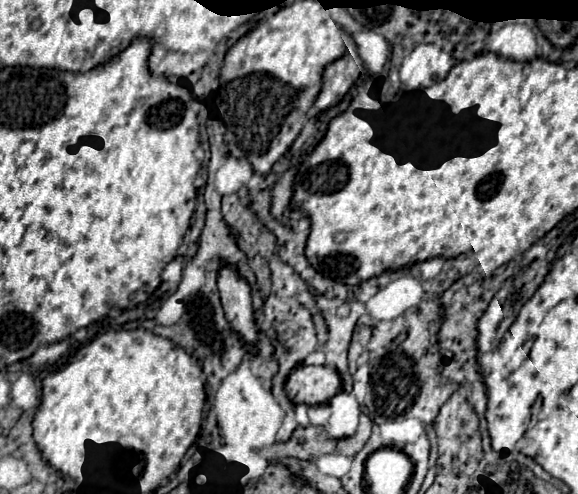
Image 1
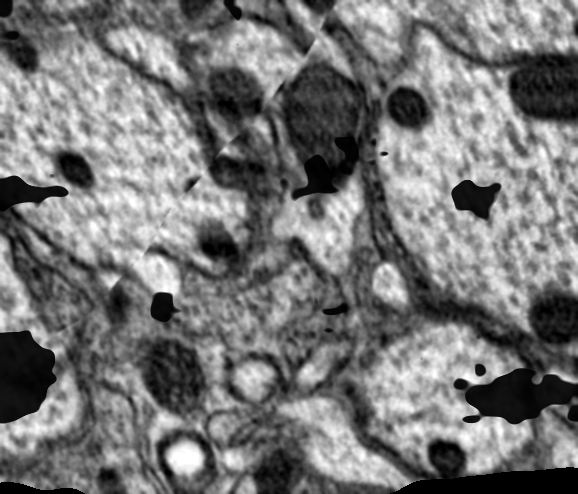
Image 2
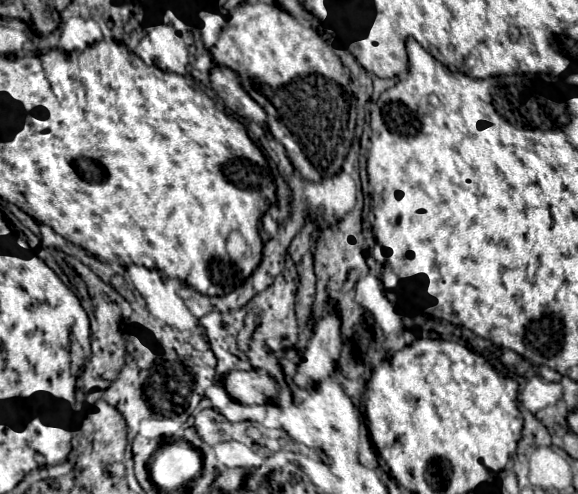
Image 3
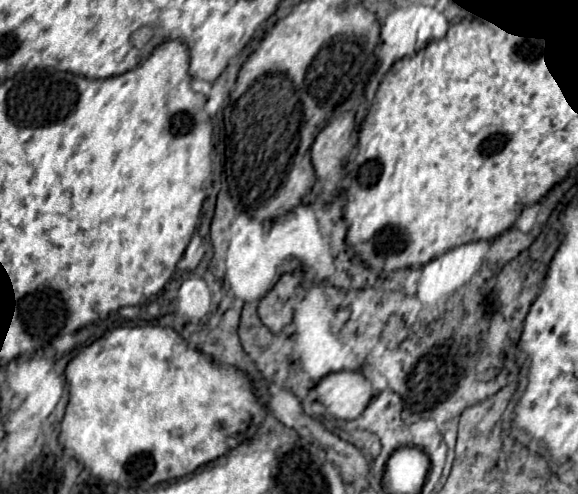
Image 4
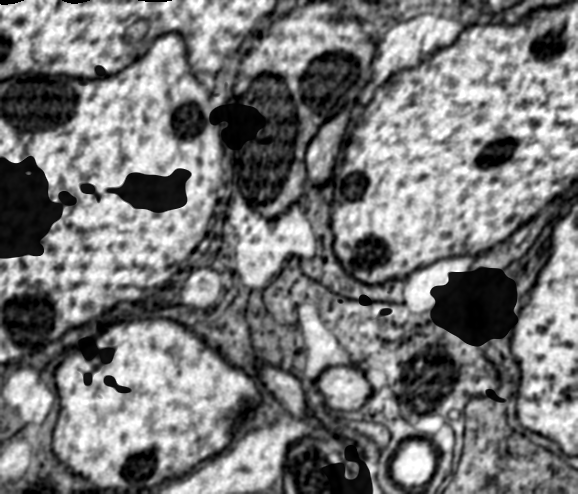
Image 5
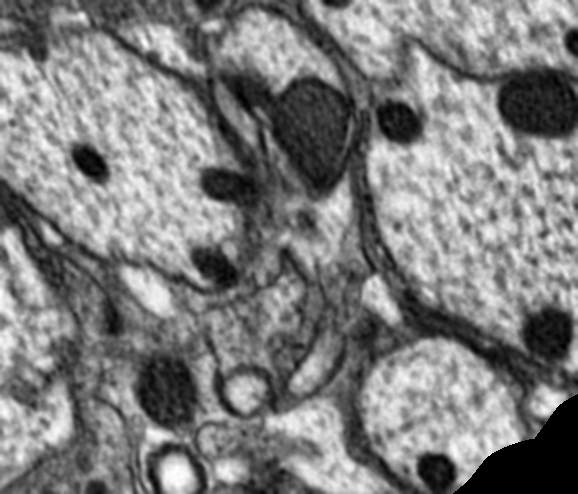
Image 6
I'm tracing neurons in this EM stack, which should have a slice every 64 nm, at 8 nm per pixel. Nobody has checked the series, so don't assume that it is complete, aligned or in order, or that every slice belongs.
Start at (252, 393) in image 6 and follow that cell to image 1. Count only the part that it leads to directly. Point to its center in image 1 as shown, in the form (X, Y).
(316, 385)

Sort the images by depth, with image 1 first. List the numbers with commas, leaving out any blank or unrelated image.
1, 3, 6, 2, 5, 4

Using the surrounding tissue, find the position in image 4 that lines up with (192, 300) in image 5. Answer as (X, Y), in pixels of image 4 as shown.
(185, 313)

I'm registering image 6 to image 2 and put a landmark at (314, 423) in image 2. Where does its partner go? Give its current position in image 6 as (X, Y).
(303, 434)

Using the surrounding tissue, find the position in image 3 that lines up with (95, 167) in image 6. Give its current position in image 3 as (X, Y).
(90, 168)

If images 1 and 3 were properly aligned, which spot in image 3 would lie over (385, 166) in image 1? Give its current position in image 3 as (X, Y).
(193, 167)

